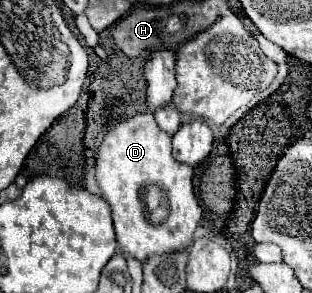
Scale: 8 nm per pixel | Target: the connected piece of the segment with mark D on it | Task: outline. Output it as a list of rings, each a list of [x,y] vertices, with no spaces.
[[[153,115],[129,117],[105,135],[95,163],[95,179],[113,209],[117,243],[123,253],[147,263],[153,255],[177,253],[191,245],[203,213],[193,191],[193,169],[171,157],[171,135],[159,129]]]

